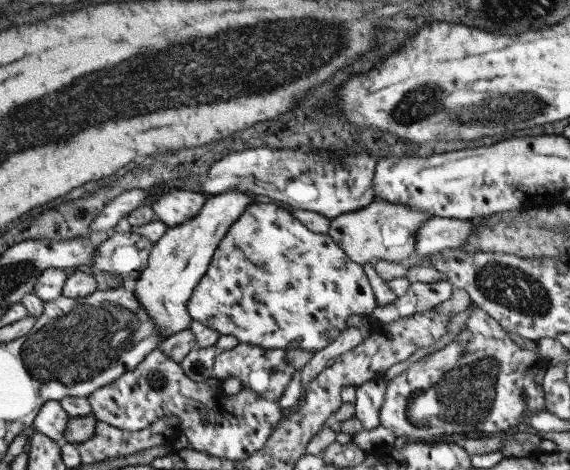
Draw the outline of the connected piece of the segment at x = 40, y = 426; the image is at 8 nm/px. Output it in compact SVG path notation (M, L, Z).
M48 400L42 404L33 418L32 428L44 437L62 444L62 436L68 418L70 417L64 412L58 401Z

